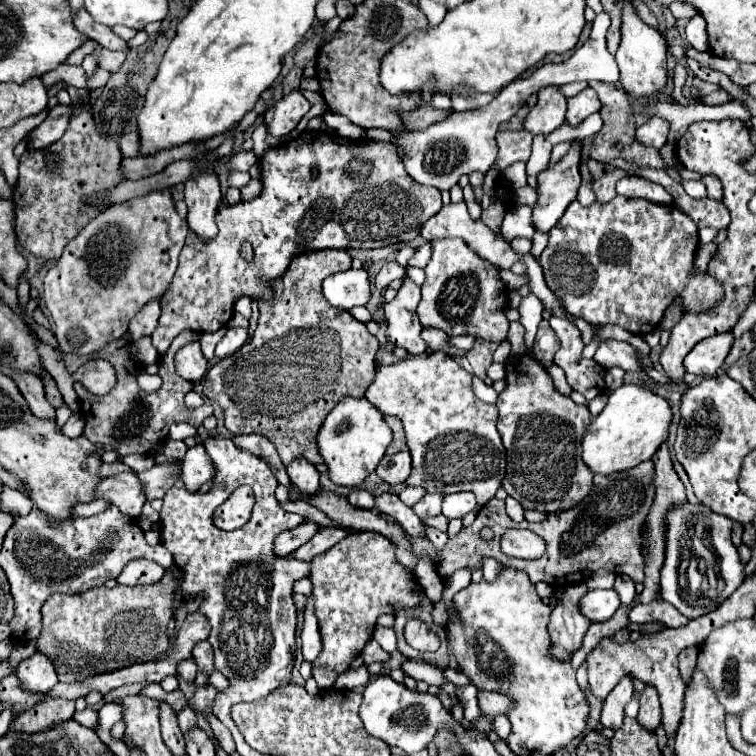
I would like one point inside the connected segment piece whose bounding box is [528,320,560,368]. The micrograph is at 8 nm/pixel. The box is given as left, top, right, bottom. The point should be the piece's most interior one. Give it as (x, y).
(546, 343)

